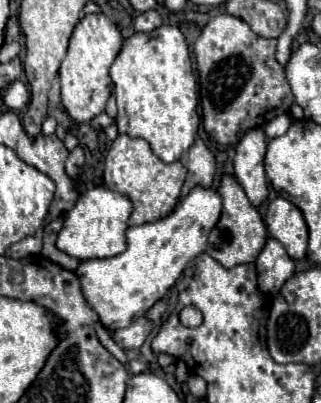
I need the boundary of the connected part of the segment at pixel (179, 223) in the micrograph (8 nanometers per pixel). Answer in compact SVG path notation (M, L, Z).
M194 187L186 197L182 197L178 201L178 205L172 209L170 215L166 215L158 221L152 221L152 223L130 227L128 233L126 233L128 235L128 249L124 253L108 257L108 259L82 261L80 267L76 269L76 275L80 279L80 285L82 285L82 291L86 295L88 305L98 313L102 325L110 327L110 329L120 329L120 327L128 327L138 317L146 315L146 311L156 301L160 301L162 295L176 283L176 279L182 275L186 265L190 261L194 261L198 253L206 251L208 233L218 223L220 211L222 211L222 199L220 199L216 189Z

